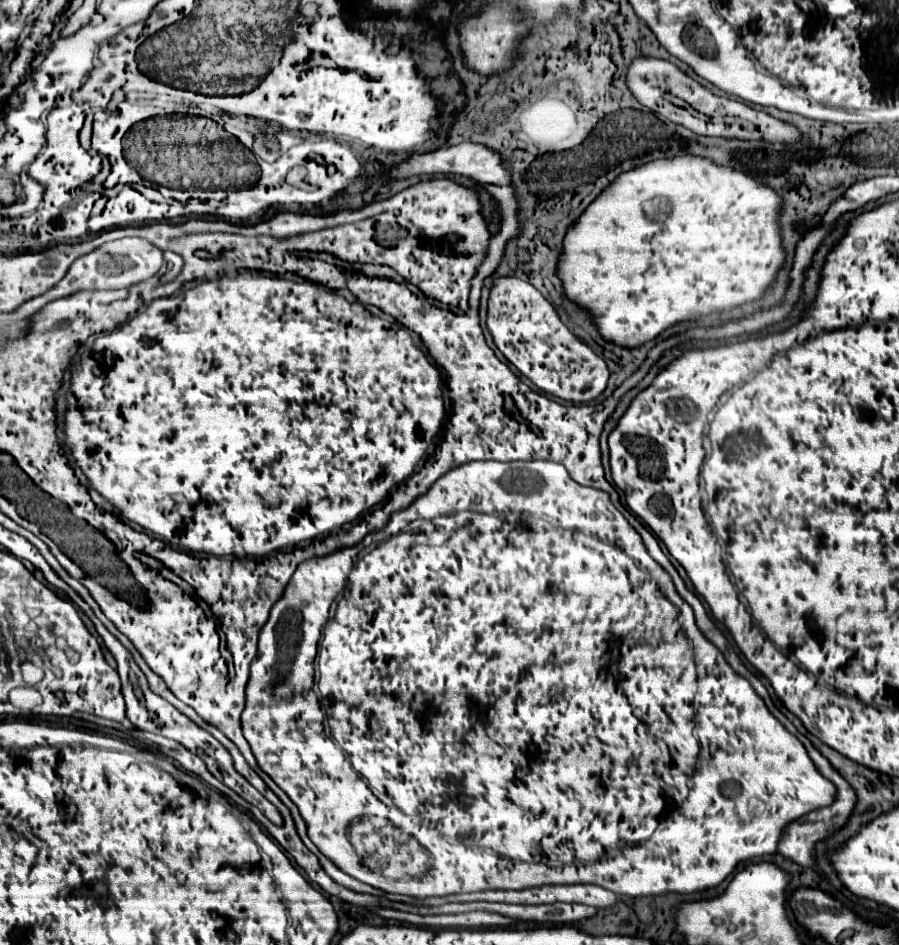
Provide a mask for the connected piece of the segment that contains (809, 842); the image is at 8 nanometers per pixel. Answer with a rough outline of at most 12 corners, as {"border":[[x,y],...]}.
{"border":[[827,777],[835,801],[791,821],[779,855],[813,867],[813,847],[845,825],[855,793],[841,777]]}

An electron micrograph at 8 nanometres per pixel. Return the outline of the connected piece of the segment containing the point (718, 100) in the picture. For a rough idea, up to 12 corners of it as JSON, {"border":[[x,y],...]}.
{"border":[[639,57],[641,105],[697,135],[795,143],[797,131],[717,97],[673,63]]}

